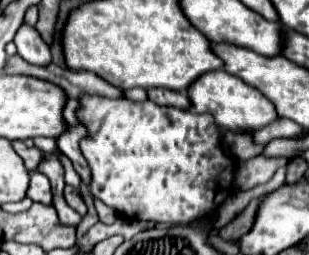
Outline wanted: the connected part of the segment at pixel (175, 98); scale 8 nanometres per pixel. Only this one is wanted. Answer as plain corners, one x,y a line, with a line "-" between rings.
150,88
148,98
160,106
172,106
172,108
180,108
180,110
190,108
190,98
186,92
174,92
174,90
166,90
166,88

